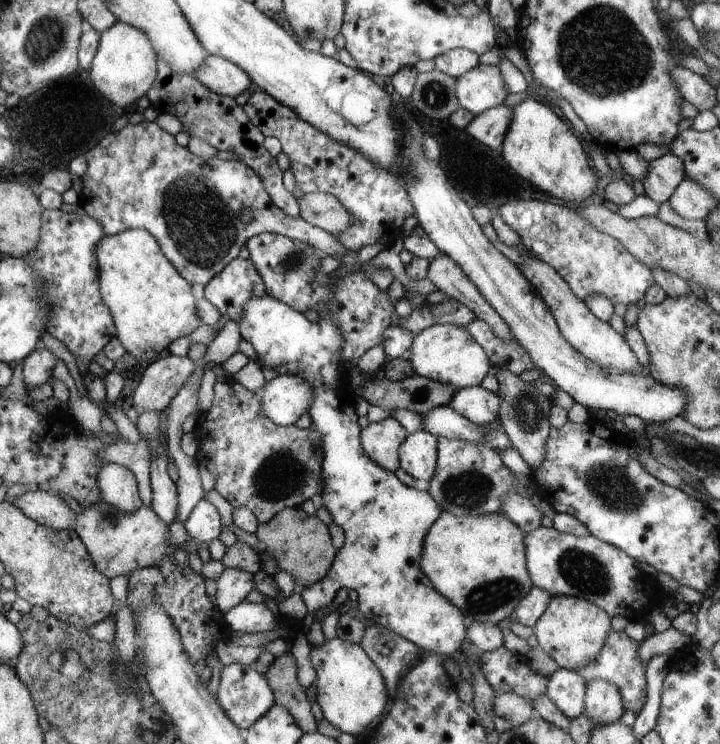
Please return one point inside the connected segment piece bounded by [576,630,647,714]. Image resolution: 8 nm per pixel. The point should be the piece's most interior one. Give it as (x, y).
(619, 662)

